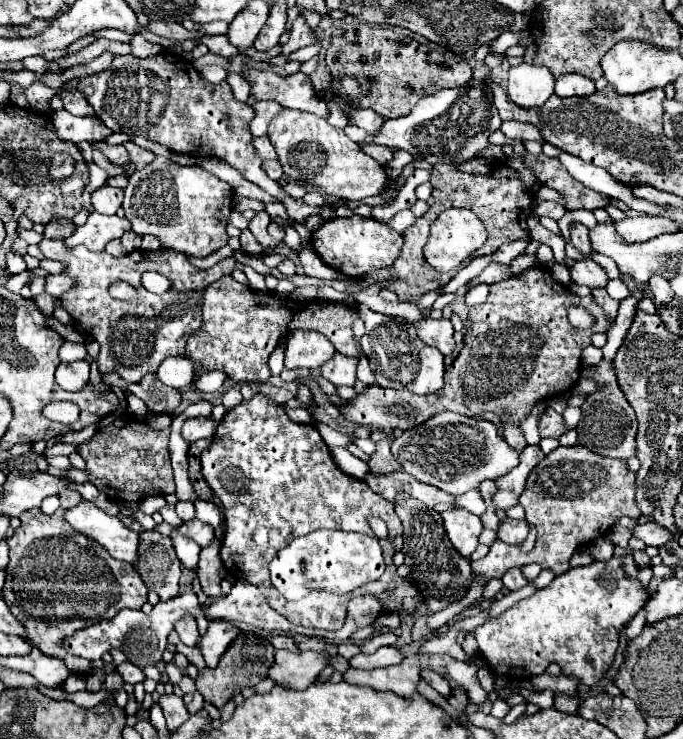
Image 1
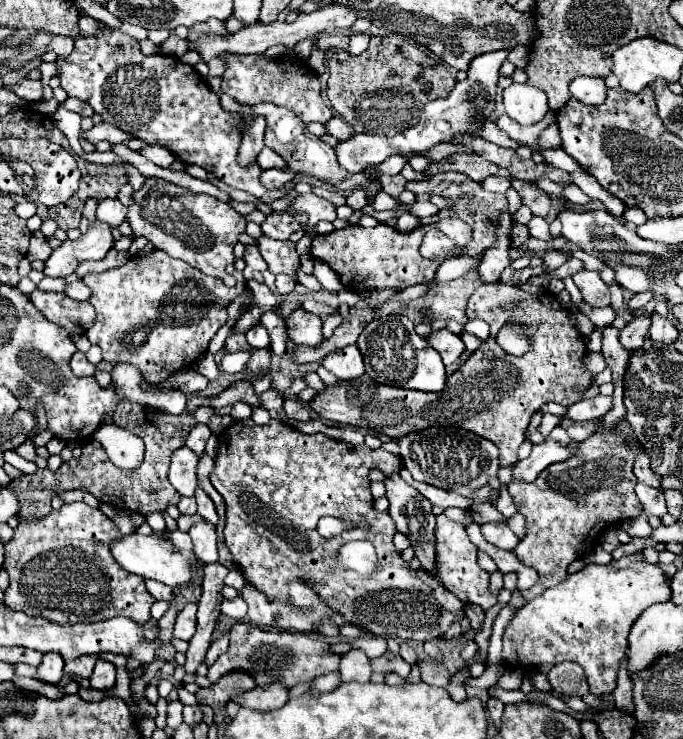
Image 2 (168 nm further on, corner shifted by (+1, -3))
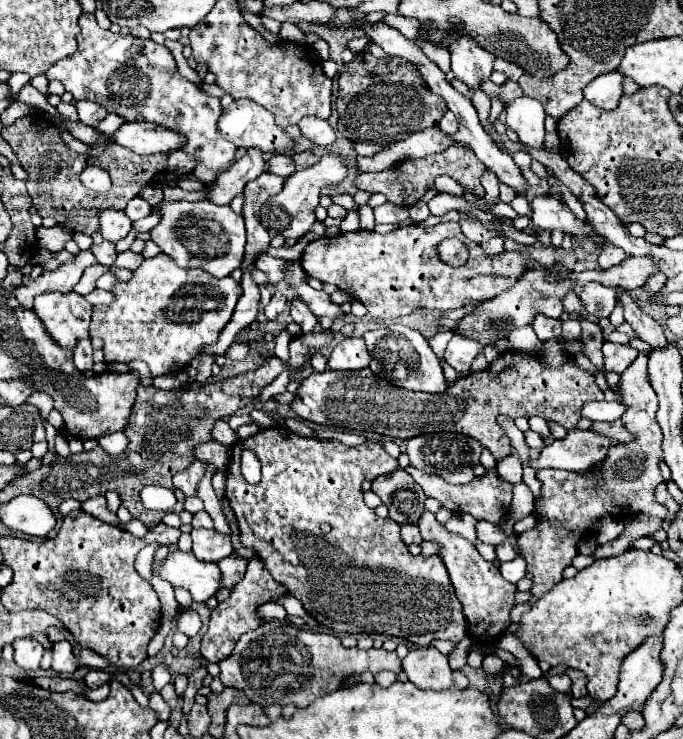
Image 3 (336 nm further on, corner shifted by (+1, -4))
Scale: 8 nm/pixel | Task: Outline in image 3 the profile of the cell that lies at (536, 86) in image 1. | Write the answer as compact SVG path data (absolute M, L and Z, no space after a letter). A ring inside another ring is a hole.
M520 96L506 104L506 124L518 134L520 142L532 148L542 148L544 144L544 118L544 106L536 98Z

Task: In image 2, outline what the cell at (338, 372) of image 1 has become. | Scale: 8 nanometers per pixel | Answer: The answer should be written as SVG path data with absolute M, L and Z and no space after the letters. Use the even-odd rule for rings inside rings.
M348 345L344 349L328 353L322 365L330 373L334 373L338 379L354 379L354 377L364 375L364 361L356 345Z

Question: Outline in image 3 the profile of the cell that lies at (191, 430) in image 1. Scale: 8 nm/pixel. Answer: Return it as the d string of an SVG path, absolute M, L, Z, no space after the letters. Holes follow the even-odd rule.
M214 440L202 442L202 444L198 444L198 446L194 448L194 458L202 460L202 462L212 462L220 472L226 470L226 466L228 466L228 462L230 462L230 456L232 456L232 454L230 454L230 448L218 444L218 442L214 442Z

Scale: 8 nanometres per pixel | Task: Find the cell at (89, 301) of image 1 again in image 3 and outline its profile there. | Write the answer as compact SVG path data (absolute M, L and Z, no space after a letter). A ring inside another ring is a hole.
M160 252L158 256L144 260L142 266L132 272L132 278L128 282L116 280L110 292L114 294L114 302L94 308L90 336L98 336L104 342L102 352L108 364L130 362L140 358L148 364L152 376L160 376L184 370L188 362L202 352L204 346L210 346L218 340L218 334L230 322L234 306L242 296L242 286L238 286L238 282L228 276L214 278L212 274L206 274L198 268L182 270L174 264L174 260L168 254Z

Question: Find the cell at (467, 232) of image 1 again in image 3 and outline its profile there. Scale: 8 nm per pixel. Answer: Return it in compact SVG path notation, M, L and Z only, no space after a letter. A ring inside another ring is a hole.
M440 222L432 228L410 224L388 234L358 230L342 232L334 238L324 236L306 246L300 264L308 276L336 284L342 292L368 304L370 316L394 320L420 306L454 310L480 298L498 296L512 288L522 272L526 272L528 256L516 252L486 256L476 242L462 234L458 222ZM446 238L460 238L468 246L470 256L466 264L448 266L440 260L438 244Z

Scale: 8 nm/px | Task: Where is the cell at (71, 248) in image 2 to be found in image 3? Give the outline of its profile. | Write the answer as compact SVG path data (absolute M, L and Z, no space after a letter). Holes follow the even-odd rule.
M80 250L76 256L72 256L68 262L64 262L56 270L46 270L40 278L30 280L28 286L26 284L18 286L14 290L14 296L18 298L18 302L24 308L32 308L34 296L38 296L42 292L50 292L50 290L56 290L62 294L70 292L72 286L80 280L82 272L92 264L98 264L94 254L90 250Z

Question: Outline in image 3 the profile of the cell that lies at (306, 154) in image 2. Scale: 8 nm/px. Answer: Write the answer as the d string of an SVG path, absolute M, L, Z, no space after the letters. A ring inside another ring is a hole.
M234 100L228 108L224 108L224 112L218 120L218 130L226 140L236 144L238 148L256 146L262 152L278 152L278 150L288 152L288 150L292 150L292 146L296 142L294 138L290 138L286 134L286 128L282 128L274 122L274 116L268 114L268 110L264 106L258 106L256 102L250 102L250 100Z

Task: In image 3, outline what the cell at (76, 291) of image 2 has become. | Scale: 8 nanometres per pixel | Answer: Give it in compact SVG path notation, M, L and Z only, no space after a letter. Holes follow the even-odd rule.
M92 290L90 294L86 294L86 300L92 302L92 306L98 306L98 304L110 304L112 302L112 294L106 292L106 290Z

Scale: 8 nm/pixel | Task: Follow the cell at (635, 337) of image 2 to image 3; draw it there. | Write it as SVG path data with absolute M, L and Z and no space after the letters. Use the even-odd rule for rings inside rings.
M604 342L602 354L604 354L604 368L622 374L632 364L632 360L638 356L638 350L632 348L630 344Z

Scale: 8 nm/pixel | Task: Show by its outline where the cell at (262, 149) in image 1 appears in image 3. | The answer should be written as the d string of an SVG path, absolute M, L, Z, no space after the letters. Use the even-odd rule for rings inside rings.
M274 154L270 158L270 166L268 166L268 172L272 174L278 174L278 176L284 176L288 178L292 172L294 172L294 160L290 156L282 156L282 154Z

